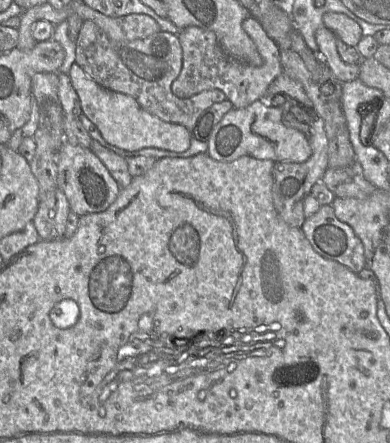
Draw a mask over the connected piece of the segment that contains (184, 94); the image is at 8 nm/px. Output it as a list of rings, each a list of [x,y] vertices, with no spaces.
[[[248,16],[242,26],[262,57],[260,66],[251,66],[227,55],[219,45],[213,31],[189,26],[178,34],[183,52],[183,63],[180,74],[171,85],[173,94],[179,98],[189,98],[205,90],[219,89],[224,92],[234,108],[245,108],[256,100],[266,99],[264,97],[268,93],[270,84],[283,73],[280,49],[255,18]]]

